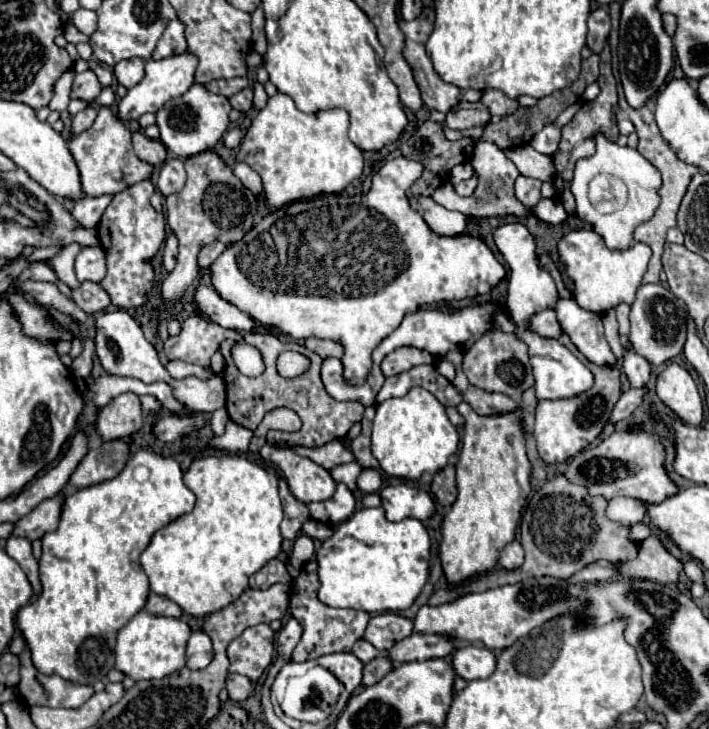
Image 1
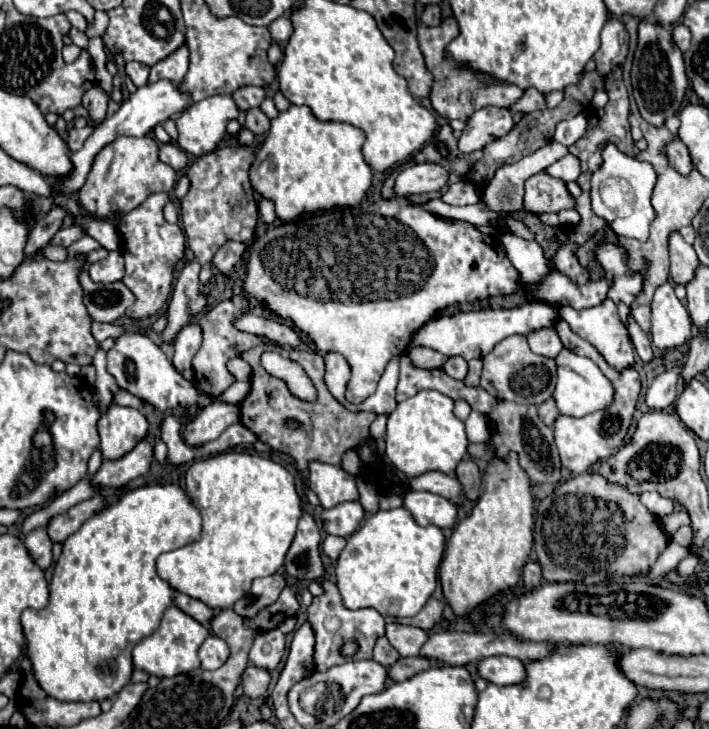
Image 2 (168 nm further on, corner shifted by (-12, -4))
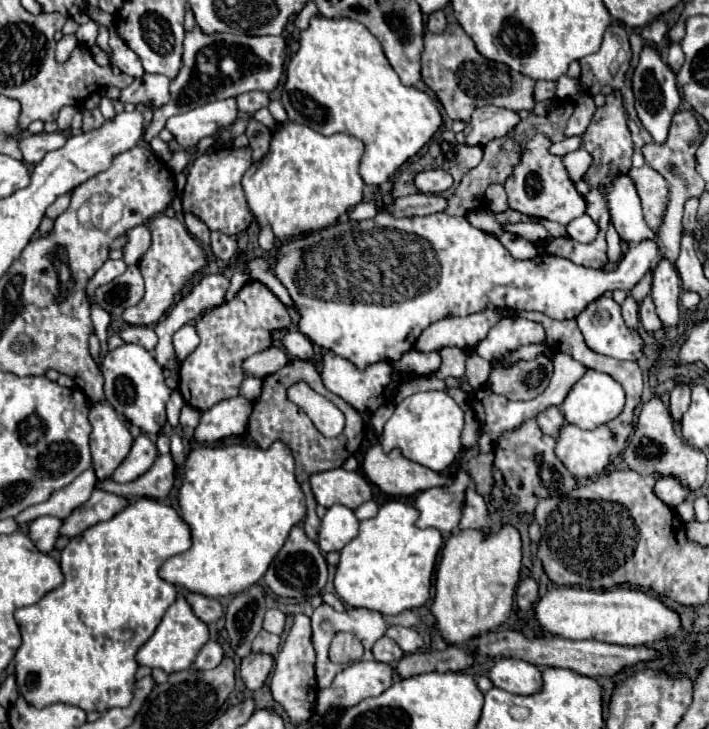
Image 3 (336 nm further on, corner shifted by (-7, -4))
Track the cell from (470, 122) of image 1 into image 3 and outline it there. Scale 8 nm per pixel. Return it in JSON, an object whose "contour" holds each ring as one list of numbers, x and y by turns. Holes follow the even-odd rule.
{"contour":[[483,106,477,108,465,126,465,144,467,146,485,146,493,138,505,136,509,130,515,128,519,122,517,112,497,108,497,106]]}

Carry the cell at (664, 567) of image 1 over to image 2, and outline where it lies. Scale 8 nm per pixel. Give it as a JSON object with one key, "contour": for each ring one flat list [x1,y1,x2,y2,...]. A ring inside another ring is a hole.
{"contour":[[680,526,678,532,672,536,672,540,682,544,682,546,690,546,690,542,692,542,692,528,690,526]]}

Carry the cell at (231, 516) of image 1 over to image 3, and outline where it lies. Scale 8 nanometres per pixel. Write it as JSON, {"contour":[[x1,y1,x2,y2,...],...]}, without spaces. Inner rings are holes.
{"contour":[[275,442,267,450,243,444,193,450,185,462,179,488,179,514,191,528,193,546,183,554,167,558,159,568,159,576,207,598,225,598,251,588,265,576,291,528,305,518,305,496,295,480,295,462,289,448,283,442]]}

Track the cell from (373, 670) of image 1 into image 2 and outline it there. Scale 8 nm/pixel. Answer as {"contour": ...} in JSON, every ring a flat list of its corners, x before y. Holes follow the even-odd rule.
{"contour":[[412,656,412,658,400,658,396,664,390,666,388,670,388,676,394,680,394,682,404,682,412,676,416,676,418,672,422,670,428,670,432,666,438,666,438,660,430,660,430,658,424,658,424,656]]}

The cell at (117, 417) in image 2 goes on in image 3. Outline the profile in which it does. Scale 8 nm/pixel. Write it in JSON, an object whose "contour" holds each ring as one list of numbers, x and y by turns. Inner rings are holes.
{"contour":[[105,402,91,406,89,420,93,426,93,432,91,432,93,470,99,480,105,480,129,454,133,436,129,432,127,420,119,416]]}

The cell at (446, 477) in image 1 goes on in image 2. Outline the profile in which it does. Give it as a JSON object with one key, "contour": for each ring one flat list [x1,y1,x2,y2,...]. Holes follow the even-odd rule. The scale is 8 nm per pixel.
{"contour":[[464,458,456,468,456,476,458,476,460,484,464,486,466,498,478,500,478,496,480,496,480,468,478,468,478,464,470,458]]}

